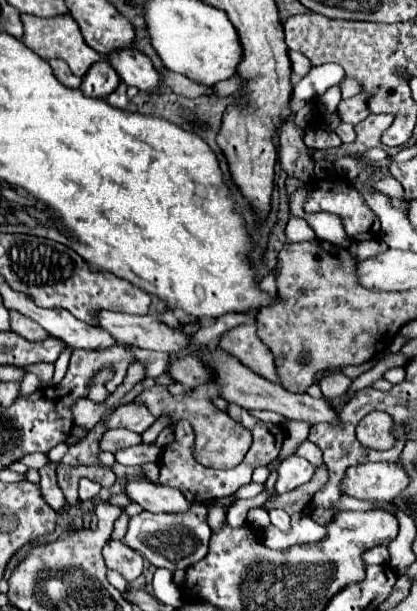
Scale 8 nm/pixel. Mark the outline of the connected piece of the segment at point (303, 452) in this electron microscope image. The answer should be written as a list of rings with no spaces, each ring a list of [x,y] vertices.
[[[304,441],[304,443],[298,447],[296,455],[298,455],[298,457],[304,457],[306,461],[310,461],[314,467],[320,467],[320,465],[322,465],[322,451],[320,451],[314,443],[310,443],[310,441]]]

